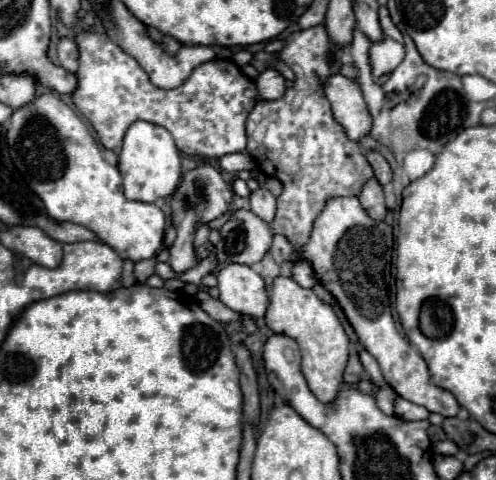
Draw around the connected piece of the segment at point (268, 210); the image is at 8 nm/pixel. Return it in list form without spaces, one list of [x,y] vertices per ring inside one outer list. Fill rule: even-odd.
[[[258,178],[258,180],[260,180],[262,188],[250,194],[250,206],[258,218],[262,218],[266,224],[270,224],[276,214],[276,198],[264,188],[264,178]]]

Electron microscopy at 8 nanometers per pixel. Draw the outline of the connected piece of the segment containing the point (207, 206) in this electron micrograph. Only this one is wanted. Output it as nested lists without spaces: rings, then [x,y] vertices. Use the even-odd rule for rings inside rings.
[[[198,166],[190,172],[186,172],[180,180],[180,186],[176,188],[176,192],[170,198],[170,206],[172,206],[172,222],[178,230],[178,236],[172,244],[172,248],[168,250],[168,260],[166,264],[176,272],[176,274],[184,274],[186,270],[194,268],[196,264],[200,264],[196,250],[192,246],[194,240],[194,232],[196,226],[202,222],[212,222],[214,218],[222,216],[228,208],[230,208],[230,200],[232,200],[232,188],[222,180],[220,172],[212,166]]]

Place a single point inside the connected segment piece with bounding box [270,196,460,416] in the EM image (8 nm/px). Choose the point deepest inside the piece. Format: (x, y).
(348, 251)

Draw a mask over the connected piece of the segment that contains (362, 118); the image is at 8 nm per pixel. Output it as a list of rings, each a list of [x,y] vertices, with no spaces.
[[[334,74],[324,84],[324,94],[332,104],[334,120],[344,128],[346,136],[358,142],[370,132],[372,118],[366,110],[358,84],[346,76]]]

